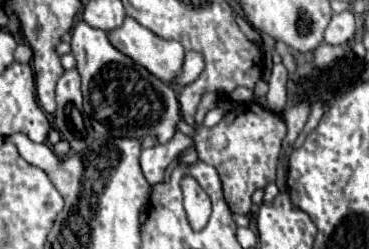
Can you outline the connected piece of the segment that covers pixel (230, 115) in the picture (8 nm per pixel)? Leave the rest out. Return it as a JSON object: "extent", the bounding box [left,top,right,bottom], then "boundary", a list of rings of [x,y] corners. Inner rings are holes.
{"extent":[195,104,287,214],"boundary":[[[259,104],[227,112],[223,120],[213,128],[197,128],[195,150],[201,162],[211,164],[221,178],[225,202],[235,214],[249,214],[253,202],[251,196],[257,188],[265,188],[269,182],[275,182],[277,162],[281,154],[281,142],[287,134],[287,126],[281,114],[275,114]]]}

